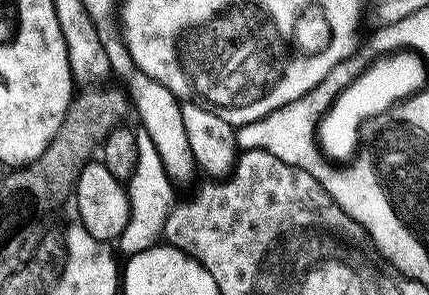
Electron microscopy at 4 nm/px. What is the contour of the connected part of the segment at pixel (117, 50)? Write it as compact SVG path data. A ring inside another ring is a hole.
M109 41L106 44L107 56L110 57L112 74L126 76L125 91L134 110L143 124L143 131L150 136L160 159L164 165L164 170L173 183L188 182L192 178L192 173L197 173L198 167L193 158L184 130L182 107L179 99L168 87L158 84L152 77L146 76L140 69L133 64L132 57L121 41L116 43Z

